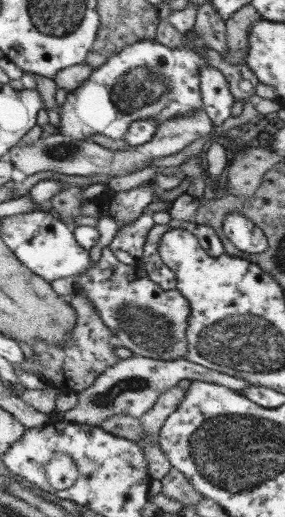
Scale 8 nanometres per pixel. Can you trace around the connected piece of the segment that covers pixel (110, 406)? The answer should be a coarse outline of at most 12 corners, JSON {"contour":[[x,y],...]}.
{"contour":[[186,358],[118,360],[76,393],[64,421],[140,418],[182,379],[239,394],[249,381]]}

